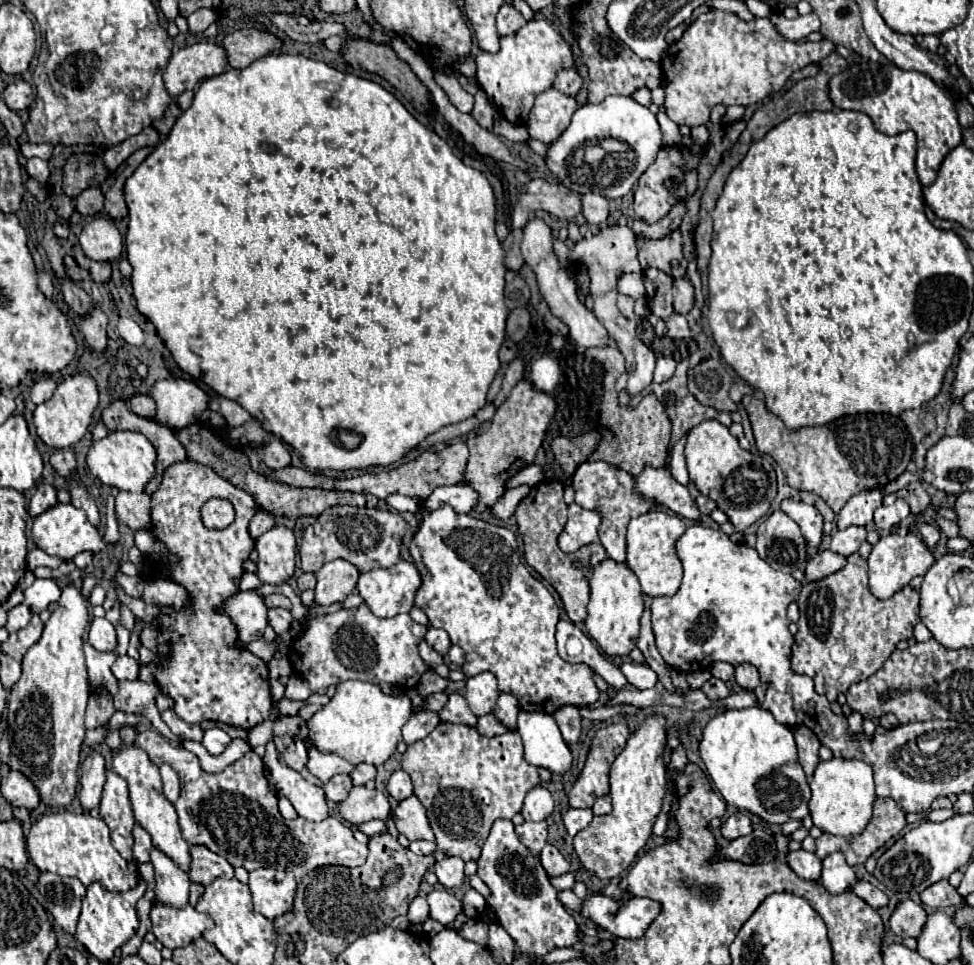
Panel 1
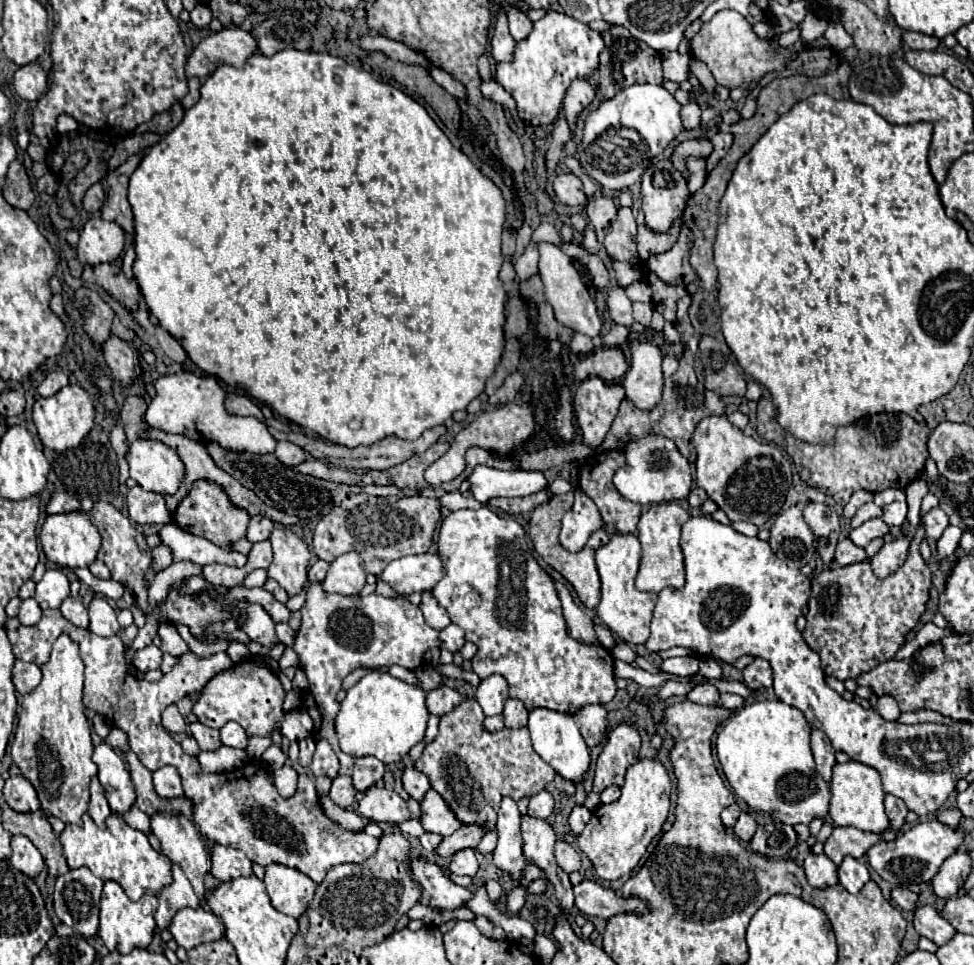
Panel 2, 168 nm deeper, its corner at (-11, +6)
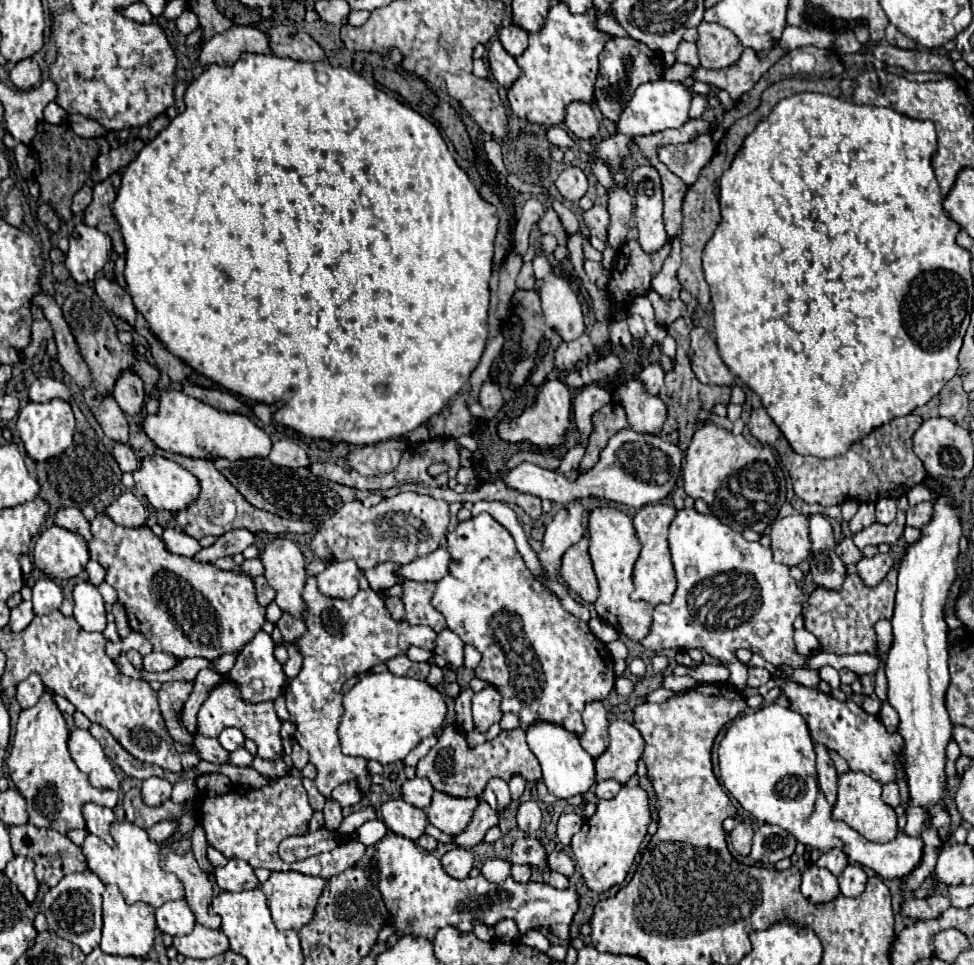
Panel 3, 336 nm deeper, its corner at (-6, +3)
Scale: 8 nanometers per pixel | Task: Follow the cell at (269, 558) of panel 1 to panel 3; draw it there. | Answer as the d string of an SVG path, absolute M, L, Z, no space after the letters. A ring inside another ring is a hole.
M274 538L262 552L264 578L276 590L276 604L292 614L304 616L302 588L304 588L304 556L300 548L286 538Z

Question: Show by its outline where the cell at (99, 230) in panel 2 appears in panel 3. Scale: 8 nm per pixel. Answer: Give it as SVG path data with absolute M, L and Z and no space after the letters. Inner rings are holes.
M81 223L70 234L70 250L66 256L66 268L76 282L94 280L96 272L104 268L112 252L112 238L98 228Z

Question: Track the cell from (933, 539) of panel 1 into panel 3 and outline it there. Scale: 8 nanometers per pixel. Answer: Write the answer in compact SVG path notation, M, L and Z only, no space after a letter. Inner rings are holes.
M932 502L916 504L906 512L906 524L912 528L924 528L928 520L932 520Z

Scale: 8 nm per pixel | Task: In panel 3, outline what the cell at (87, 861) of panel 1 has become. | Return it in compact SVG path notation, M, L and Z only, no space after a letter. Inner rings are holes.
M124 820L124 822L114 822L110 828L110 834L116 842L114 848L110 848L104 840L88 834L82 844L82 852L86 856L88 870L92 874L96 874L104 884L116 884L120 888L126 904L134 904L134 902L142 900L142 902L158 908L168 900L184 898L184 886L180 884L180 880L174 874L164 872L160 868L160 848L156 842L148 840L146 830Z

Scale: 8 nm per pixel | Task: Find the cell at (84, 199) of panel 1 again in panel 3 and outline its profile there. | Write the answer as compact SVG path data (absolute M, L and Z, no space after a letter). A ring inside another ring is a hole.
M84 184L76 196L74 196L74 202L72 202L72 212L74 214L82 214L92 202L92 184Z

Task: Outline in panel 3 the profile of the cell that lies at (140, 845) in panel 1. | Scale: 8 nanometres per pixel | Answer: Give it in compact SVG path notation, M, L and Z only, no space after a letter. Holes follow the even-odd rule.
M46 690L36 706L20 712L14 744L6 762L14 786L28 802L30 822L38 828L58 830L60 834L70 828L86 828L80 812L82 804L98 802L108 808L118 804L118 794L114 790L96 790L90 786L88 776L78 770L68 752L68 736L70 728L54 702L54 692Z

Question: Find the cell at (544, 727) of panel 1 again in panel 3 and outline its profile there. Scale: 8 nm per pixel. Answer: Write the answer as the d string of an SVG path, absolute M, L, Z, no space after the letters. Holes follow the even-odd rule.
M534 722L526 730L526 740L534 756L538 758L544 774L544 784L558 798L570 798L576 794L586 794L594 784L594 760L580 746L578 736L566 728L552 722Z

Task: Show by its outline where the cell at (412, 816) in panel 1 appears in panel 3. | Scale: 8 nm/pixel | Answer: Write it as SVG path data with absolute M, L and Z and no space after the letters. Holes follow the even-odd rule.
M434 792L430 808L426 810L426 816L432 826L442 830L444 834L454 836L468 826L476 806L478 806L478 800L474 798L452 798L448 794Z

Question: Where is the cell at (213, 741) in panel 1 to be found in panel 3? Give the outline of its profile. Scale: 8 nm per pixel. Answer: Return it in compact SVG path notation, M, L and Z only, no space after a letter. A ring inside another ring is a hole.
M226 728L226 730L222 730L222 734L218 736L218 740L220 740L220 744L222 744L224 750L234 752L234 750L242 748L242 744L244 744L244 734L242 734L238 728Z

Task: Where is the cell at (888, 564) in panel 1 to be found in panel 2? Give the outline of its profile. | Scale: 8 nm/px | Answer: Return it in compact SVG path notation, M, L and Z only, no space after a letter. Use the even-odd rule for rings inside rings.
M899 537L895 541L891 541L891 543L885 543L881 547L881 551L875 557L869 559L873 573L877 577L887 577L889 573L897 571L905 561L907 549L909 549L909 541L905 537Z

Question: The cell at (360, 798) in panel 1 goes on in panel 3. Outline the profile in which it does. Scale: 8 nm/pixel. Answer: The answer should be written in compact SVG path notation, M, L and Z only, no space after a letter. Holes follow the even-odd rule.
M388 800L380 804L378 812L390 832L396 832L410 840L418 840L428 824L426 812L404 800Z

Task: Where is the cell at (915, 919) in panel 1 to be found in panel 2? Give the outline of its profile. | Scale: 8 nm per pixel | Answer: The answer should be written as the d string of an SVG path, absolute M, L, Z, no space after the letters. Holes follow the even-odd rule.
M919 905L915 909L915 921L913 923L915 923L915 929L919 931L919 935L931 939L937 947L951 941L957 933L953 929L953 925L949 925L949 921L945 921L931 905Z

